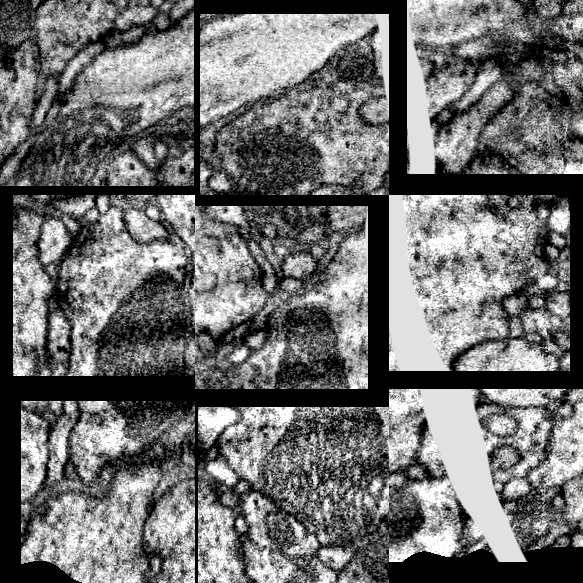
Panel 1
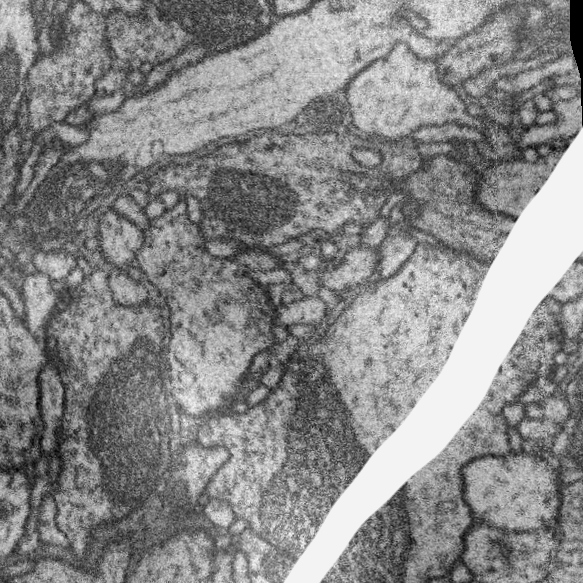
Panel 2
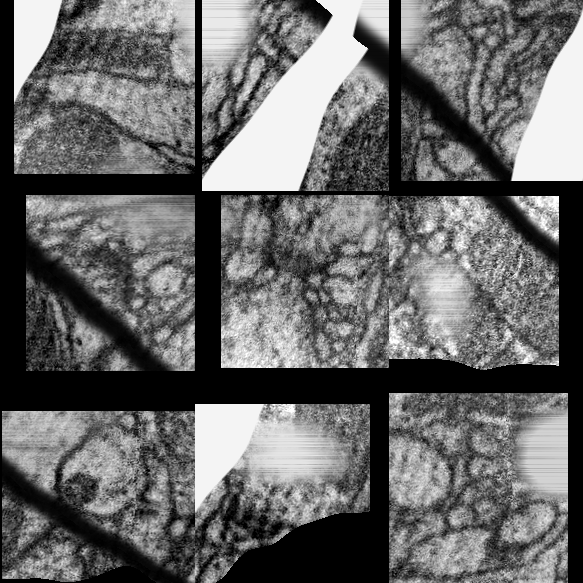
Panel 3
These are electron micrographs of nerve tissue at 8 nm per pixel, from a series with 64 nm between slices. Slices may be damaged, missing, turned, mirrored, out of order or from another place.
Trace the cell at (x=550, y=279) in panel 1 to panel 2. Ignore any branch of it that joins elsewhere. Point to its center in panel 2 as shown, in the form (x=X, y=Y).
(x=548, y=388)

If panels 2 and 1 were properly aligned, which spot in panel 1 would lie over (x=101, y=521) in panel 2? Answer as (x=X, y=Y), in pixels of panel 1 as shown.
(x=120, y=468)

